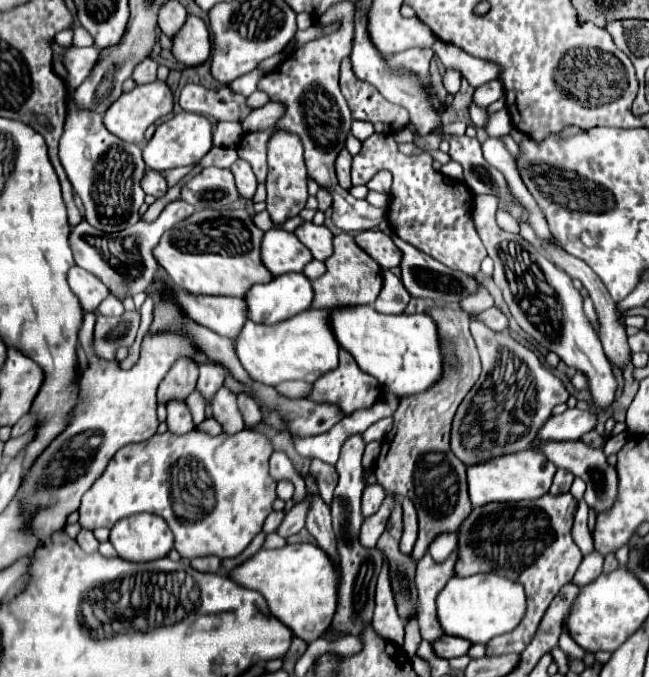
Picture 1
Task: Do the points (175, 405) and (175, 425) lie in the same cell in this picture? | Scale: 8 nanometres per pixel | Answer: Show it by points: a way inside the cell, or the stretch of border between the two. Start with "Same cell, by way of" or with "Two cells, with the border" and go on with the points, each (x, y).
Same cell, by way of (175, 415)

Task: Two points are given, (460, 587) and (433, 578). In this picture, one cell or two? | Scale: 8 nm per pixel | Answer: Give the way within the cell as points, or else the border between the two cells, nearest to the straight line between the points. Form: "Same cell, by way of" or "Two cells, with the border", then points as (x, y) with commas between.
Two cells, with the border (443, 635), (443, 630), (439, 625), (436, 614), (436, 600), (438, 594), (448, 583), (448, 580), (454, 576)

